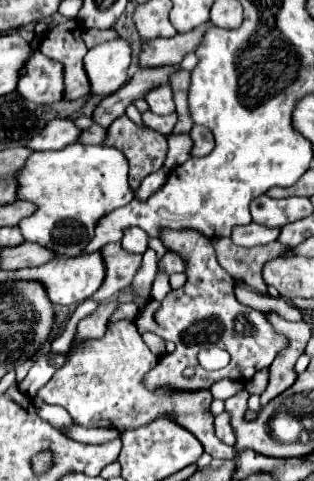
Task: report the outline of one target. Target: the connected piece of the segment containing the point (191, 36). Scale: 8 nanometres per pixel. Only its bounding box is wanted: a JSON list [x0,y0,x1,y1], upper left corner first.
[141,21,213,67]

